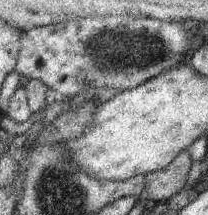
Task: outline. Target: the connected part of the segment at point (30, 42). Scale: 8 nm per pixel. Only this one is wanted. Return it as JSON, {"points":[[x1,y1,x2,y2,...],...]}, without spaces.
{"points":[[102,16,102,18,74,18,64,24,52,24,42,28,32,28,21,38,21,57,17,70,22,76,38,79,57,93,57,97,72,98,86,92,86,87,116,88,128,90,136,88,167,70,182,65,184,52,188,50,190,34,180,24,132,18,132,16]]}

